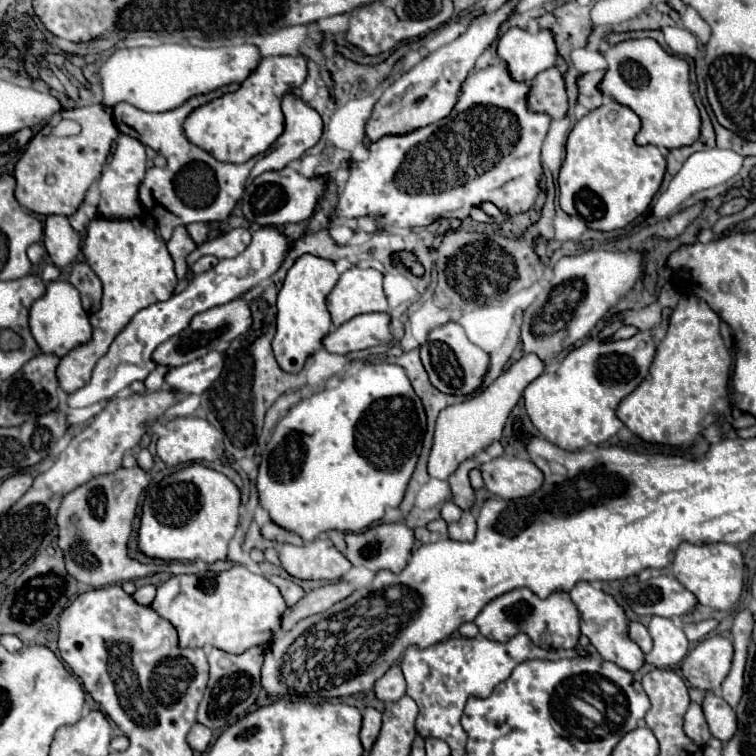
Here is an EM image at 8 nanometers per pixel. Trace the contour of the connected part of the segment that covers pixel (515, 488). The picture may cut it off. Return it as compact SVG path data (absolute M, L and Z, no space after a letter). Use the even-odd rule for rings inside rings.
M495 458L481 464L485 488L505 500L531 496L543 484L543 472L531 462L521 458Z

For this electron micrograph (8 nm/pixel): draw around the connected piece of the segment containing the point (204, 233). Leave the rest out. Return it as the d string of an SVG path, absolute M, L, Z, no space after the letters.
M191 224L191 226L187 226L187 232L189 232L189 236L193 238L195 244L203 244L203 242L207 242L209 230L207 230L205 224Z

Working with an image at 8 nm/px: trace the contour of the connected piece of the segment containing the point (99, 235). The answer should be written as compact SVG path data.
M139 218L91 220L83 244L83 254L87 258L87 264L93 268L93 272L99 276L103 284L103 300L101 300L101 310L91 316L91 328L93 328L91 340L79 344L69 354L65 354L57 368L59 386L67 394L83 388L89 382L97 360L105 354L105 350L115 340L115 336L131 322L131 318L143 306L171 298L177 284L173 260L167 252L165 242L157 238L157 234L149 230Z

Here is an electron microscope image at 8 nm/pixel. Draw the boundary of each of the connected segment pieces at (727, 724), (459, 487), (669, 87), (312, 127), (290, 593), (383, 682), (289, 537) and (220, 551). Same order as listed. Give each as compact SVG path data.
M707 692L703 698L703 712L705 712L705 720L709 724L709 730L715 738L719 738L721 742L727 742L727 738L731 738L737 730L737 720L735 720L735 712L733 708L717 694Z
M469 458L449 478L451 492L453 492L453 502L457 506L461 506L463 510L469 510L469 506L473 502L473 488L469 484L469 472L473 468L479 468L479 462L475 458Z
M653 38L623 40L603 52L607 70L599 82L603 96L631 108L641 118L637 144L655 144L659 148L689 146L699 138L699 110L689 90L689 66L683 58L667 54Z
M293 94L283 96L281 108L285 114L285 130L273 144L281 144L281 152L285 152L287 166L319 142L323 122L317 110L313 110L309 104L305 104Z
M269 576L269 580L281 590L281 594L283 594L283 598L287 600L289 606L297 604L297 602L301 600L301 596L305 594L305 590L303 590L301 586L297 586L297 584L291 582L291 580L285 580L285 578L281 578L281 576Z
M395 664L391 666L377 682L375 682L375 694L383 702L395 702L405 694L405 678L401 668Z
M273 522L265 524L265 526L261 528L261 532L263 532L263 536L265 536L265 538L269 538L269 540L287 542L287 544L295 544L295 546L303 546L303 544L305 544L305 542L301 540L301 536L299 536L299 534L289 532L289 530L285 530L285 528L281 528L281 526L273 524Z
M191 464L179 472L173 472L165 476L157 486L149 486L145 490L143 514L137 532L137 550L153 560L179 560L179 562L203 560L207 564L225 560L227 544L233 538L239 522L239 504L241 504L239 488L225 474L217 470L211 470L203 464Z

